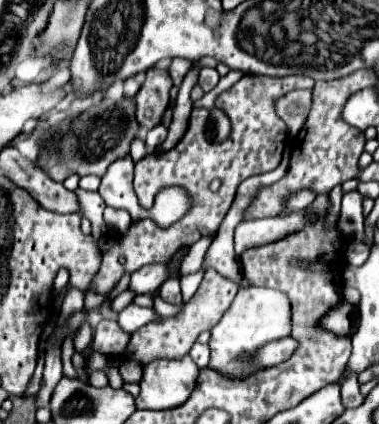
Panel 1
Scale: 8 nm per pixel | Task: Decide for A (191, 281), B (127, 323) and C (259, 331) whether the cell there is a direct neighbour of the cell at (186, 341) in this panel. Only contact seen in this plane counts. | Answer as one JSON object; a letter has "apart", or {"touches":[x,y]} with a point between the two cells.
{"A":{"touches":[199,286]},"B":{"touches":[145,324]},"C":{"touches":[226,309]}}

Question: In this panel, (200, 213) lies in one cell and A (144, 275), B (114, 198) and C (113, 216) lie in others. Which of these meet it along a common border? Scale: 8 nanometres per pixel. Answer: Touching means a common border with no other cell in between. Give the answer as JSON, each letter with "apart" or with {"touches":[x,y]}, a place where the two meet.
{"A":{"touches":[149,264]},"B":{"touches":[135,192]},"C":{"touches":[126,231]}}

